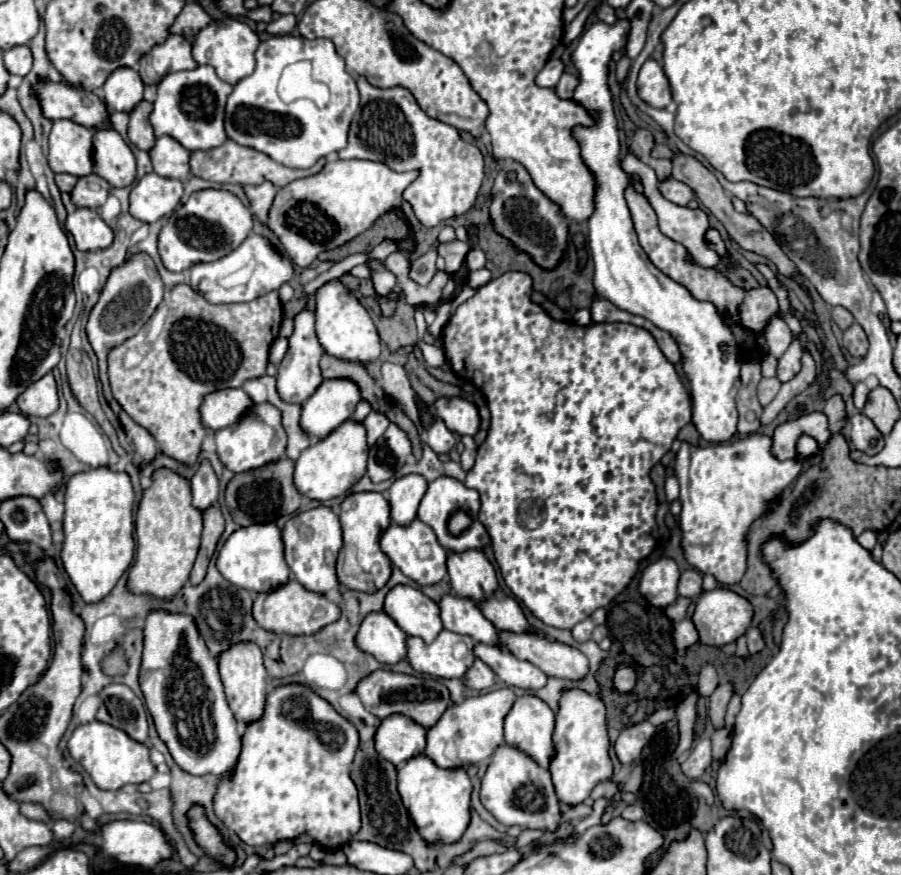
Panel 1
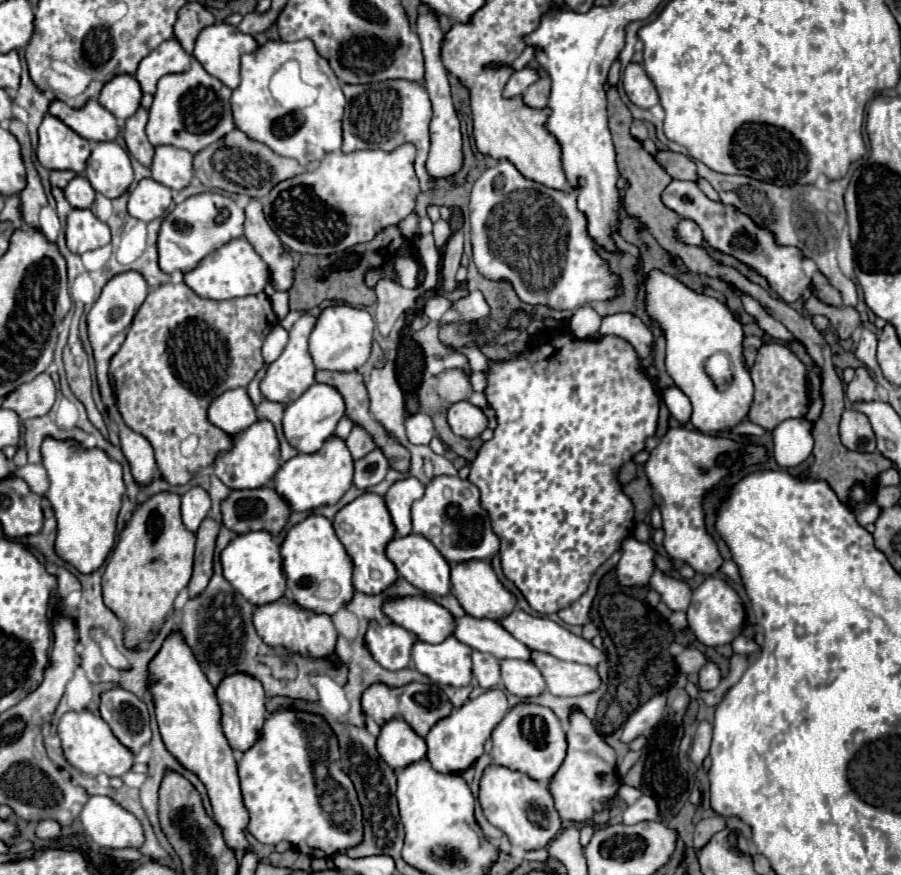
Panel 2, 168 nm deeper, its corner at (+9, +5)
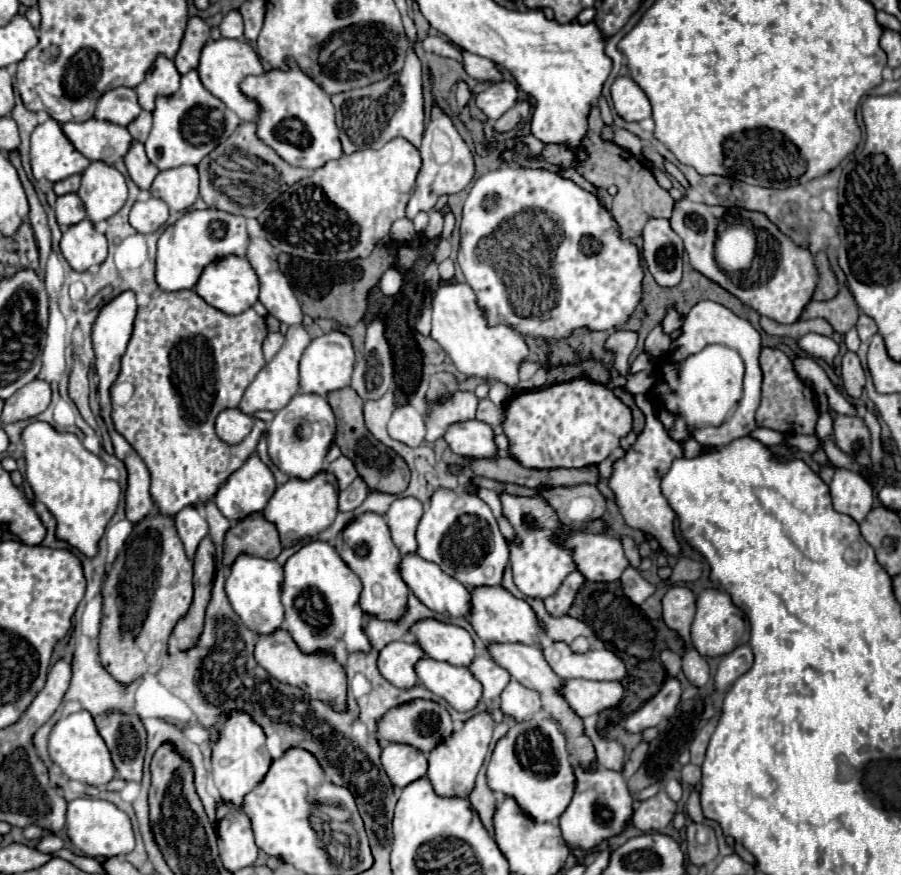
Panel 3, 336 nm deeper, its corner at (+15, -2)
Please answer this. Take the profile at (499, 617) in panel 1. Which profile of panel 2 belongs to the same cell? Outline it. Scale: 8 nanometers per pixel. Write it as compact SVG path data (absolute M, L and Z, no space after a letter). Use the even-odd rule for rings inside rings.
M513 609L511 615L505 615L501 621L499 621L517 641L525 643L529 649L537 649L537 651L545 651L545 653L551 653L553 657L561 659L561 661L575 661L575 663L583 663L583 665L591 665L595 667L601 659L603 659L603 653L599 649L595 649L591 645L591 641L585 641L583 637L577 637L573 633L569 633L565 627L557 625L555 621L549 621L547 617L531 617L527 615L525 611L521 609Z

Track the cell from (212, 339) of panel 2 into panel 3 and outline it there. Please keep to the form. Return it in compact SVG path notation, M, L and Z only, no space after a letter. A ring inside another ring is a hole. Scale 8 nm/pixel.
M195 290L157 292L147 306L137 310L135 330L121 360L121 374L117 378L117 382L133 384L135 392L125 406L113 406L113 424L149 468L151 498L157 504L159 514L173 518L187 506L209 502L227 482L227 478L255 452L261 436L267 430L263 420L255 418L251 434L240 444L229 446L217 438L215 418L219 412L235 408L241 402L245 388L265 366L261 350L265 336L265 320L253 308L239 316L227 316L209 306Z

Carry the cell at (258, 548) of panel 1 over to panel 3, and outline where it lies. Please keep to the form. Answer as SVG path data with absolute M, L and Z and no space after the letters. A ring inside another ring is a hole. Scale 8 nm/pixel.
M239 556L235 564L231 566L231 574L227 576L225 590L235 614L255 634L273 634L275 630L281 628L283 624L283 608L281 608L283 566L279 566L275 560Z

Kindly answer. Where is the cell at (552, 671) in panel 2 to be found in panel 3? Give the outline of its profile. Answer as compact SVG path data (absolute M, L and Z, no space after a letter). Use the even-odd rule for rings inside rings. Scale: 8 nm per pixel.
M581 678L565 682L565 696L569 696L569 704L573 704L573 710L581 718L599 714L605 708L615 708L623 692L621 682L591 682Z

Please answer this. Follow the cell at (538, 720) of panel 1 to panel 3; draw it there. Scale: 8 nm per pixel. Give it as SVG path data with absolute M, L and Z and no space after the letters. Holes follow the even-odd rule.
M535 716L533 720L513 724L509 732L497 742L491 754L491 762L487 766L487 784L495 794L513 798L519 804L519 808L535 822L557 822L559 816L569 806L575 792L573 764L565 748L565 736L561 736L561 730L557 728L557 724L553 724L553 720L549 720L547 716Z

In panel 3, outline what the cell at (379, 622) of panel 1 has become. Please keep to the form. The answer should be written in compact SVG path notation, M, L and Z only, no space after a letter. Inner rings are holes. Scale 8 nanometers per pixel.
M393 642L387 644L379 654L381 676L397 688L413 688L417 684L415 664L425 656L421 646Z

